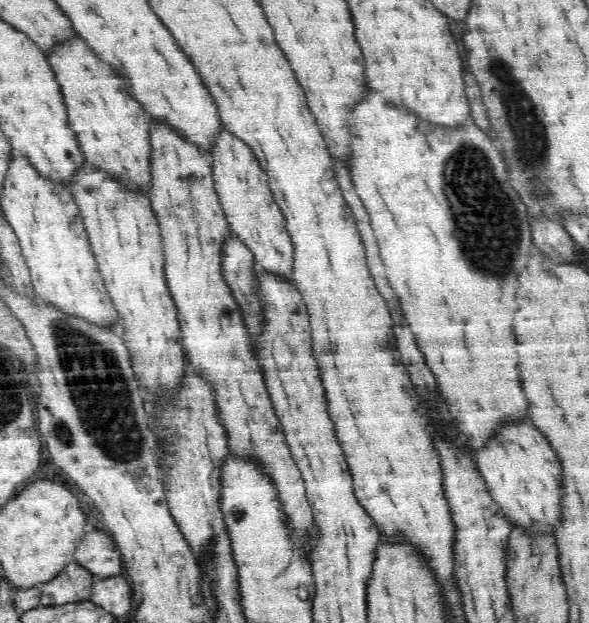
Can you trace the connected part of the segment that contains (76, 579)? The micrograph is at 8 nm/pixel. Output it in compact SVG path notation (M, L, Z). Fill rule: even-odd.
M71 563L57 579L41 585L40 603L43 607L51 607L89 600L95 580L92 573L77 563Z

